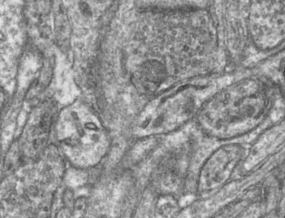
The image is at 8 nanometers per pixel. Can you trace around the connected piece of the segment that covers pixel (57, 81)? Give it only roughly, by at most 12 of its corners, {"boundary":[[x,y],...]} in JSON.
{"boundary":[[58,44],[43,51],[53,59],[49,85],[35,98],[52,101],[56,114],[84,93],[75,82],[72,51]]}

